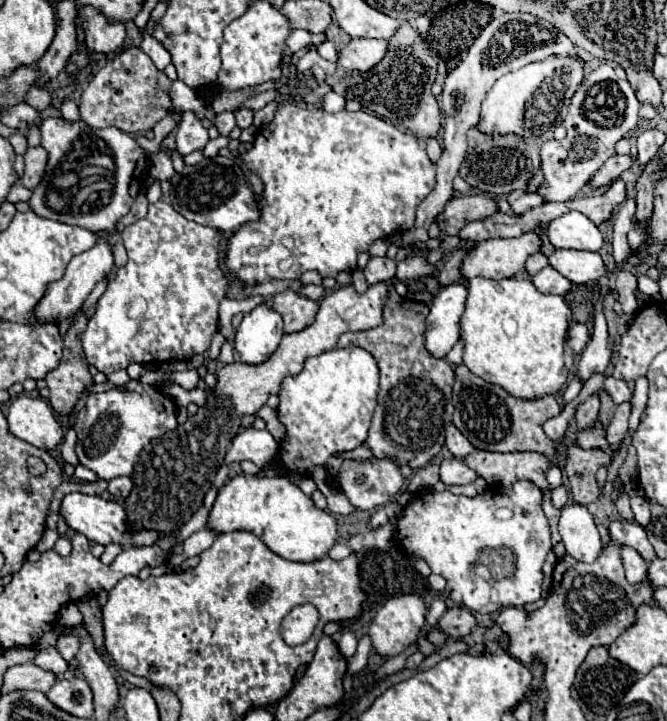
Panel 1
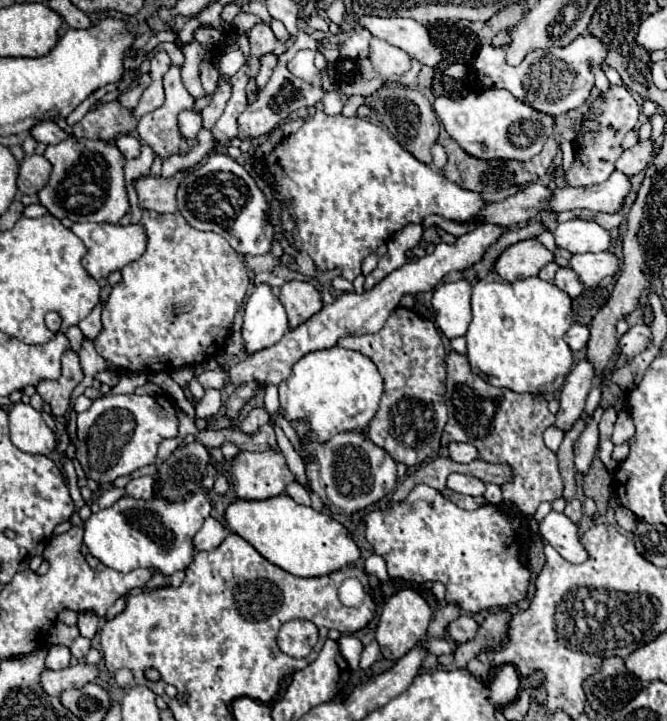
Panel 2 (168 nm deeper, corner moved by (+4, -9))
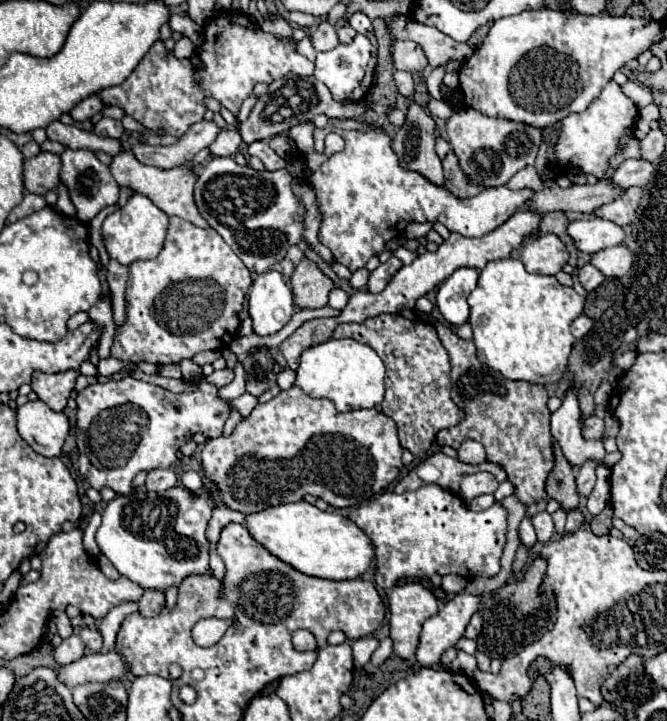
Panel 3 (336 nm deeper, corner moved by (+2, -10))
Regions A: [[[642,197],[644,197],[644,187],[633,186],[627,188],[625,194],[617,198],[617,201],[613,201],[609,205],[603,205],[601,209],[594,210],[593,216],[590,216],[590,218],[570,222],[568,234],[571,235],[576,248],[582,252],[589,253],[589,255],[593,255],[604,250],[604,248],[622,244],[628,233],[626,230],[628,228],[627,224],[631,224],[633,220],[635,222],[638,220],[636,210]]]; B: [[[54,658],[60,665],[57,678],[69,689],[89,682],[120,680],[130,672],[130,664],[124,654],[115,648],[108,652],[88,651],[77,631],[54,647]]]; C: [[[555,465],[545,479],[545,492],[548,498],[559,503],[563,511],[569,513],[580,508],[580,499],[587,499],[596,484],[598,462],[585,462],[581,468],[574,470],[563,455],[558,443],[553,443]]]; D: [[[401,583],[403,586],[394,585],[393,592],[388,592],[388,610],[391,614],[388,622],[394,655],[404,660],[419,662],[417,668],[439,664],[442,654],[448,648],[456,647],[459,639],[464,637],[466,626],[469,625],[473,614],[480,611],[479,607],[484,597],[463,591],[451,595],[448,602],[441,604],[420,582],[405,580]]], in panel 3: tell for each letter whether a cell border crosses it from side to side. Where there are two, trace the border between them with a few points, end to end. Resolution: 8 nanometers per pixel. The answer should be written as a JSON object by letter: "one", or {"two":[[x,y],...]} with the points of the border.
{"A":{"two":[[593,216],[610,219],[626,228]]},"B":{"two":[[87,650],[79,659],[60,666]]},"C":{"two":[[575,470],[576,491],[581,497]]},"D":{"two":[[441,604],[438,610],[421,626],[414,660]]}}

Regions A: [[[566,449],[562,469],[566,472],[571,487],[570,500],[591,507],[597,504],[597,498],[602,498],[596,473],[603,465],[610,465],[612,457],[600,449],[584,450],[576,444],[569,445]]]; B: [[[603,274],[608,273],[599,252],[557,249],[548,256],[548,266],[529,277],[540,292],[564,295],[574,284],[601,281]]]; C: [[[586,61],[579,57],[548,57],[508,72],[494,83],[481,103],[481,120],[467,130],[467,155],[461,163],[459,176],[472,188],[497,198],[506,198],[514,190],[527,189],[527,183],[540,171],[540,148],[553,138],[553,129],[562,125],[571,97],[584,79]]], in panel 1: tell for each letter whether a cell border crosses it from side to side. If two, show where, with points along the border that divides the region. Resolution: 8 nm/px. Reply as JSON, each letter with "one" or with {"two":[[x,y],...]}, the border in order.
{"A":"one","B":{"two":[[548,265],[554,267],[574,283]]},"C":{"two":[[474,127],[483,133],[514,133],[523,137],[541,136],[547,130],[552,132]]}}

